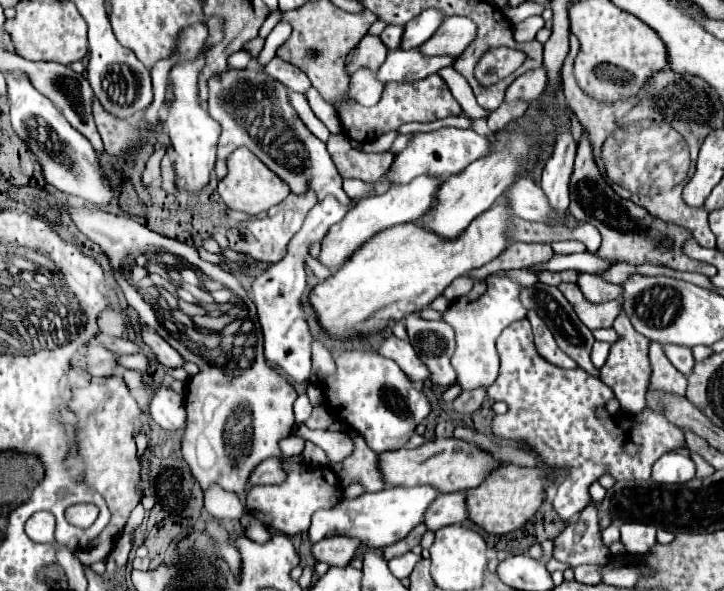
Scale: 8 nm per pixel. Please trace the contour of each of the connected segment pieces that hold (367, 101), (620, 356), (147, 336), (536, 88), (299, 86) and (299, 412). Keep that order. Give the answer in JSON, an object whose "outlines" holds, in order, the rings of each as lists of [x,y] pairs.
{"outlines":[[[[359,69],[351,75],[349,91],[345,93],[345,99],[353,99],[359,105],[371,107],[381,99],[383,85],[375,79],[375,73],[369,69]]],[[[621,313],[614,321],[613,327],[619,331],[619,335],[623,337],[621,341],[611,345],[609,357],[605,361],[605,365],[601,367],[601,381],[607,383],[615,397],[621,403],[621,409],[629,415],[641,413],[647,405],[645,405],[645,393],[647,393],[647,385],[649,385],[649,373],[651,373],[651,365],[649,365],[649,339],[637,331],[632,326],[629,318],[625,313]]],[[[141,323],[141,337],[143,337],[143,343],[155,353],[157,361],[165,367],[181,367],[185,361],[183,357],[163,339],[159,337],[155,331],[151,331],[147,325]]],[[[539,67],[535,71],[527,71],[525,75],[517,77],[507,93],[505,93],[505,101],[507,103],[513,103],[513,101],[537,101],[541,97],[541,93],[545,91],[547,87],[547,71],[545,67]]],[[[275,57],[271,63],[269,63],[269,73],[279,79],[283,85],[287,85],[291,91],[297,91],[297,93],[307,93],[307,89],[311,89],[311,81],[293,65],[281,61],[279,57]]],[[[301,393],[297,397],[297,401],[295,401],[295,421],[305,423],[309,419],[309,415],[311,415],[311,409],[313,409],[313,405],[309,403],[309,397],[305,393]]]]}

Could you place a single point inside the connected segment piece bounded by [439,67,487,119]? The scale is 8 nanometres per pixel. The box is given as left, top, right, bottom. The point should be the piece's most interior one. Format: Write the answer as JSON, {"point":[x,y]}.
{"point":[459,87]}

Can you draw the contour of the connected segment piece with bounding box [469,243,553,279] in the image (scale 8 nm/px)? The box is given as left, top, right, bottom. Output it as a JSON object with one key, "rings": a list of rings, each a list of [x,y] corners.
{"rings":[[[511,243],[511,247],[503,255],[495,257],[487,265],[469,273],[469,277],[485,279],[487,275],[491,275],[495,271],[523,269],[523,267],[529,267],[529,265],[539,265],[539,263],[549,261],[551,257],[553,257],[553,249],[547,243]]]}

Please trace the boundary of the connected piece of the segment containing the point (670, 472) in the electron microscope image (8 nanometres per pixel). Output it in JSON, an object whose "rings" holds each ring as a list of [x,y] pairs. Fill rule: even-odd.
{"rings":[[[671,451],[653,463],[651,479],[655,483],[685,483],[695,477],[695,465],[687,453]]]}

